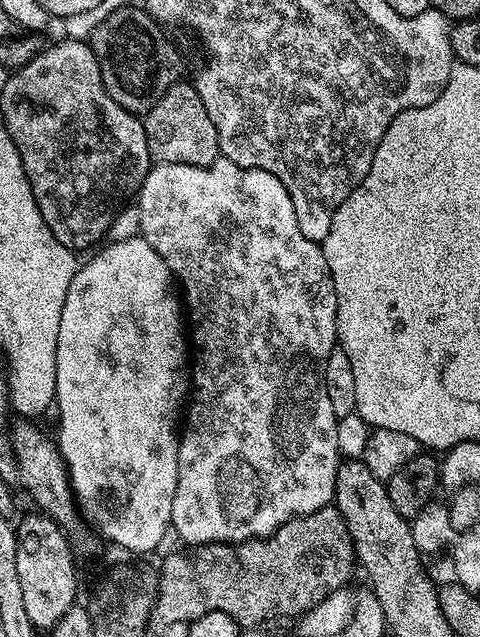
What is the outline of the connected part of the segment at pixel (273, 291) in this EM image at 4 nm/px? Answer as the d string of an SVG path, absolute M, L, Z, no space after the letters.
M222 156L208 166L160 162L152 165L139 188L137 209L139 234L155 249L157 256L161 256L181 287L185 314L189 319L189 346L193 351L189 362L189 401L185 406L187 427L184 430L182 427L179 440L179 475L170 520L174 533L176 530L187 544L234 544L250 538L265 538L292 516L312 514L314 510L332 505L335 473L339 471L341 455L337 448L337 419L333 404L329 404L329 392L325 392L323 373L331 351L337 346L337 292L329 264L323 255L323 247L313 240L305 240L297 224L297 212L293 212L293 200L289 200L289 192L285 192L285 184L281 184L273 172L238 166Z

